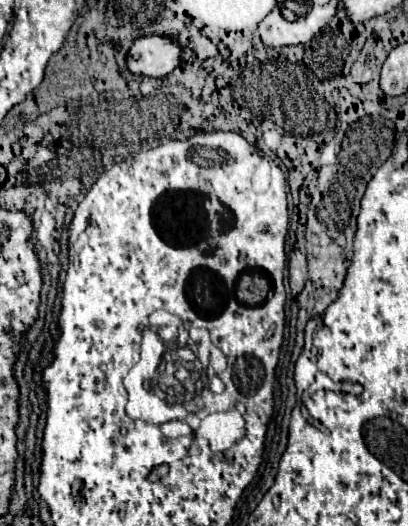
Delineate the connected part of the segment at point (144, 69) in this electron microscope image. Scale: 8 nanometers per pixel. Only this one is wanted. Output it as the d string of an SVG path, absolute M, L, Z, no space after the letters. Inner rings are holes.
M142 36L128 52L128 68L142 76L168 76L182 62L182 46L170 36Z

